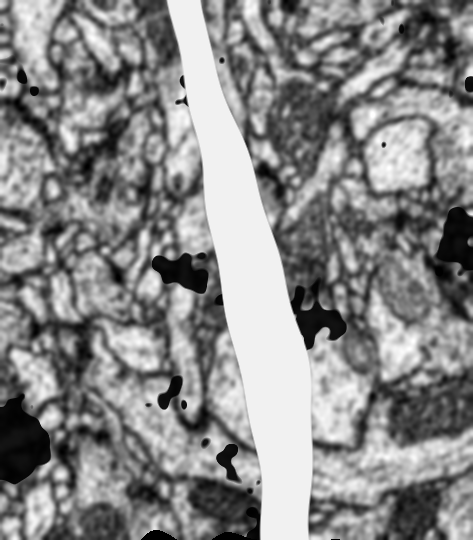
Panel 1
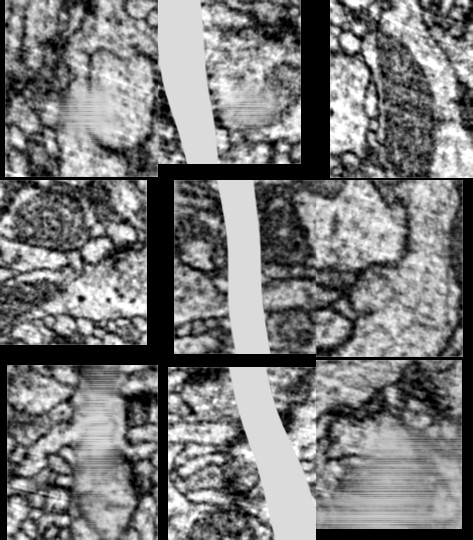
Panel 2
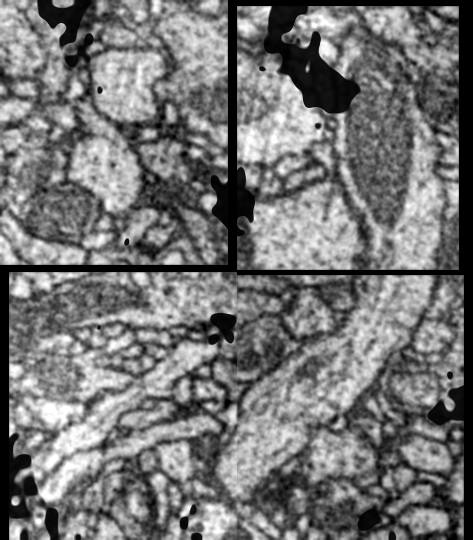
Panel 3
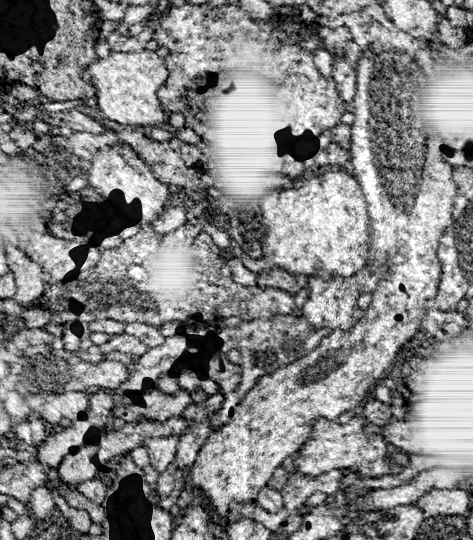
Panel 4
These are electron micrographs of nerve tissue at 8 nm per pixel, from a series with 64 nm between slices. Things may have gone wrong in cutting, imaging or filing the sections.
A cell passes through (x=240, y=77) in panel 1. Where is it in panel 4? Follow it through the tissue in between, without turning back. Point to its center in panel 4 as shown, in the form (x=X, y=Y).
(x=6, y=289)

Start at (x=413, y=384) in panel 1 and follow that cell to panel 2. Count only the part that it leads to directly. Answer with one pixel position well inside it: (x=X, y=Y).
(x=372, y=103)

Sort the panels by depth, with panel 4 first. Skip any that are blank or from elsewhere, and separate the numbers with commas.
4, 3, 2, 1

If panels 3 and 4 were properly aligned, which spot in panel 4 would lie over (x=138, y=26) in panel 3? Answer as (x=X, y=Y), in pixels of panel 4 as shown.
(x=136, y=33)

